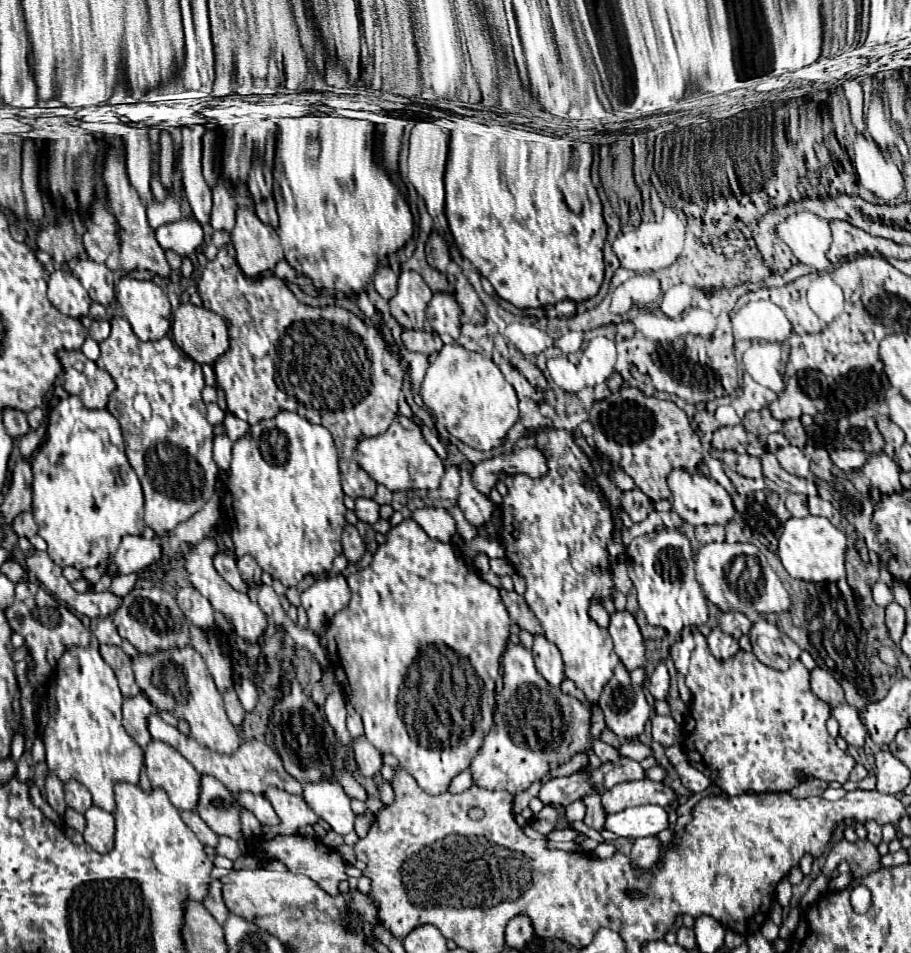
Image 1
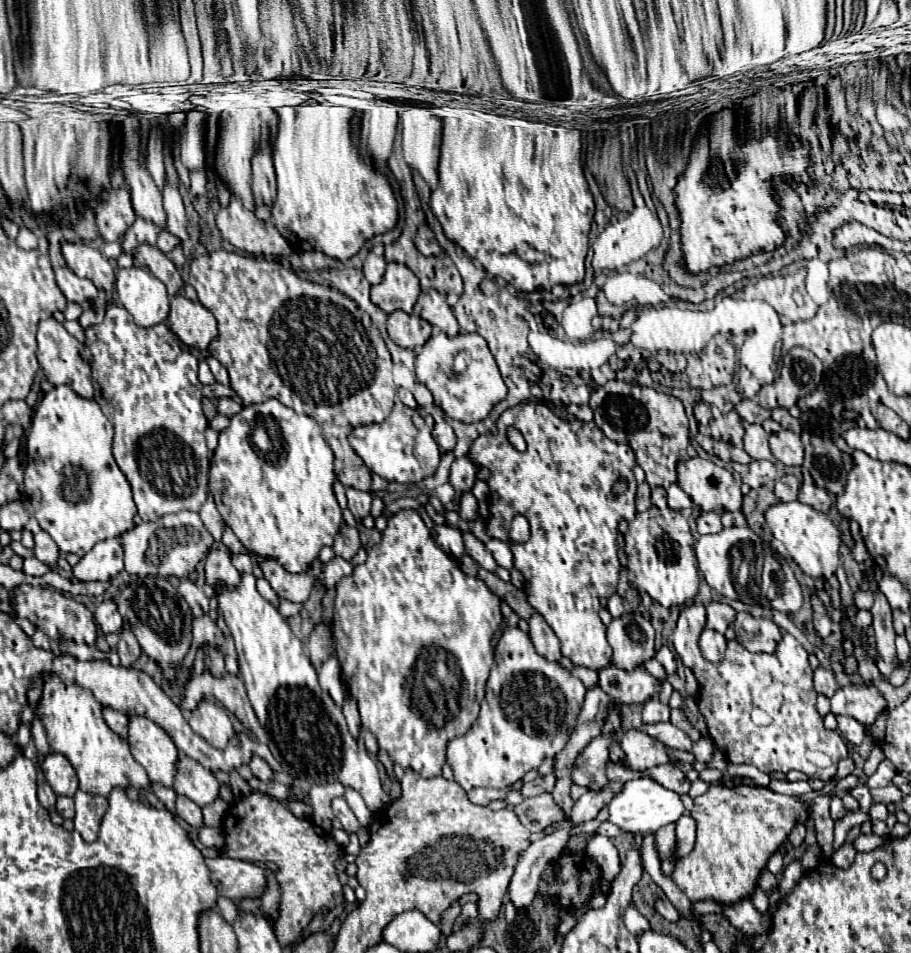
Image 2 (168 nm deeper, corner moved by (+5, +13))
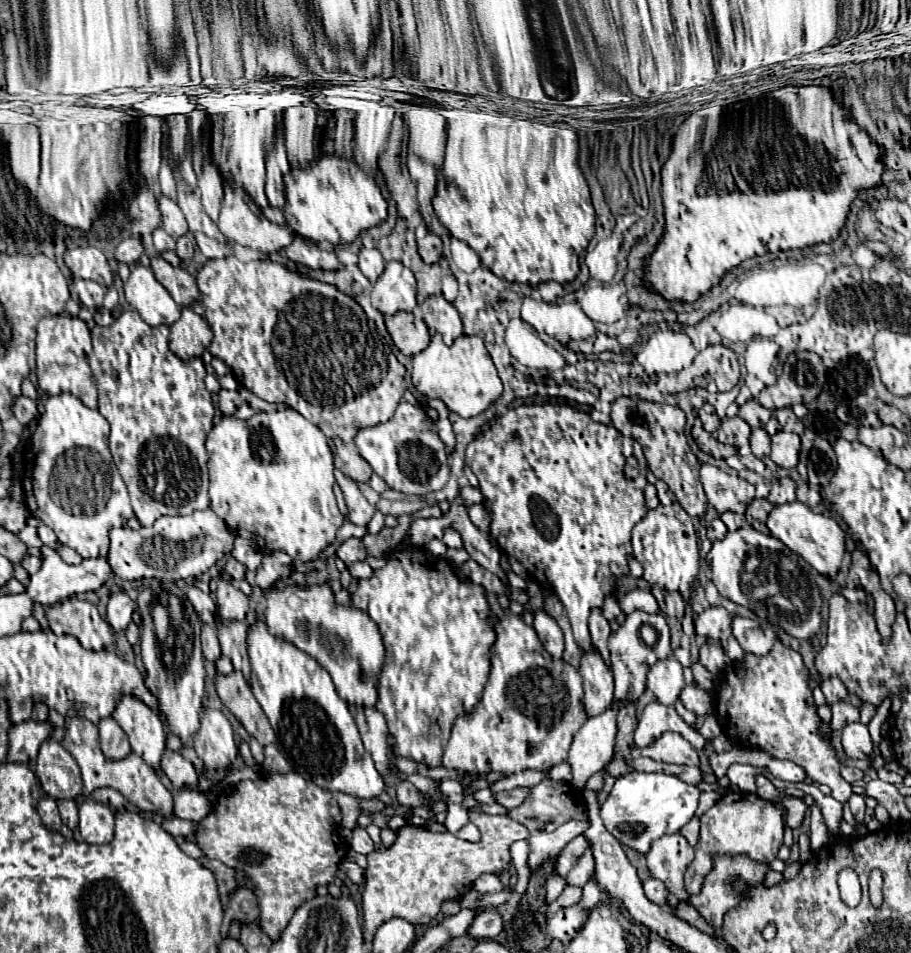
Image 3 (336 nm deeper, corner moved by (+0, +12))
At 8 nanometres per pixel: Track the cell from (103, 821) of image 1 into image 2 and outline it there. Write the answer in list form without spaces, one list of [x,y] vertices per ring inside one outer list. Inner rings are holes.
[[[76,791],[76,817],[74,817],[74,829],[82,835],[84,841],[94,841],[100,829],[100,823],[106,815],[108,801],[100,795],[90,795],[84,791]]]

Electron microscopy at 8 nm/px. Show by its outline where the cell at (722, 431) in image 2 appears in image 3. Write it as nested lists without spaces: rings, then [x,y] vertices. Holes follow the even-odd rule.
[[[739,416],[722,421],[718,429],[718,440],[723,444],[735,446],[743,457],[751,453],[750,435],[750,426]]]

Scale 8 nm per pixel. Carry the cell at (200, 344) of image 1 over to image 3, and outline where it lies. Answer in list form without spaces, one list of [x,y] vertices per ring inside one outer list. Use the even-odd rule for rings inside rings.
[[[183,308],[181,318],[169,326],[169,348],[177,358],[199,358],[211,340],[211,328],[191,308]]]

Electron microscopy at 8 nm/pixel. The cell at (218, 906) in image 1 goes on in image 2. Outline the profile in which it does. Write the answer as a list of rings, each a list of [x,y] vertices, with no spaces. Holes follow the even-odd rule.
[[[218,897],[218,901],[216,901],[216,907],[218,907],[220,915],[222,915],[222,917],[224,917],[228,923],[232,923],[232,921],[236,919],[236,915],[238,915],[238,907],[236,907],[236,903],[234,903],[232,899]]]

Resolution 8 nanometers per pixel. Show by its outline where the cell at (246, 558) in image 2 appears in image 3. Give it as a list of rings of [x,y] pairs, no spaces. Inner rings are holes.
[[[229,558],[225,564],[225,574],[229,574],[233,580],[243,580],[245,578],[245,566],[239,564],[235,558]]]

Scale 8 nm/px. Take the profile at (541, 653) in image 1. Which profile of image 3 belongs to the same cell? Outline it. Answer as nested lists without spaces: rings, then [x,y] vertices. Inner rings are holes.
[[[537,610],[535,612],[535,622],[533,628],[537,630],[537,636],[541,640],[541,644],[545,646],[545,650],[559,660],[563,656],[565,650],[565,642],[563,642],[563,632],[559,628],[559,624],[545,612],[545,610]]]

